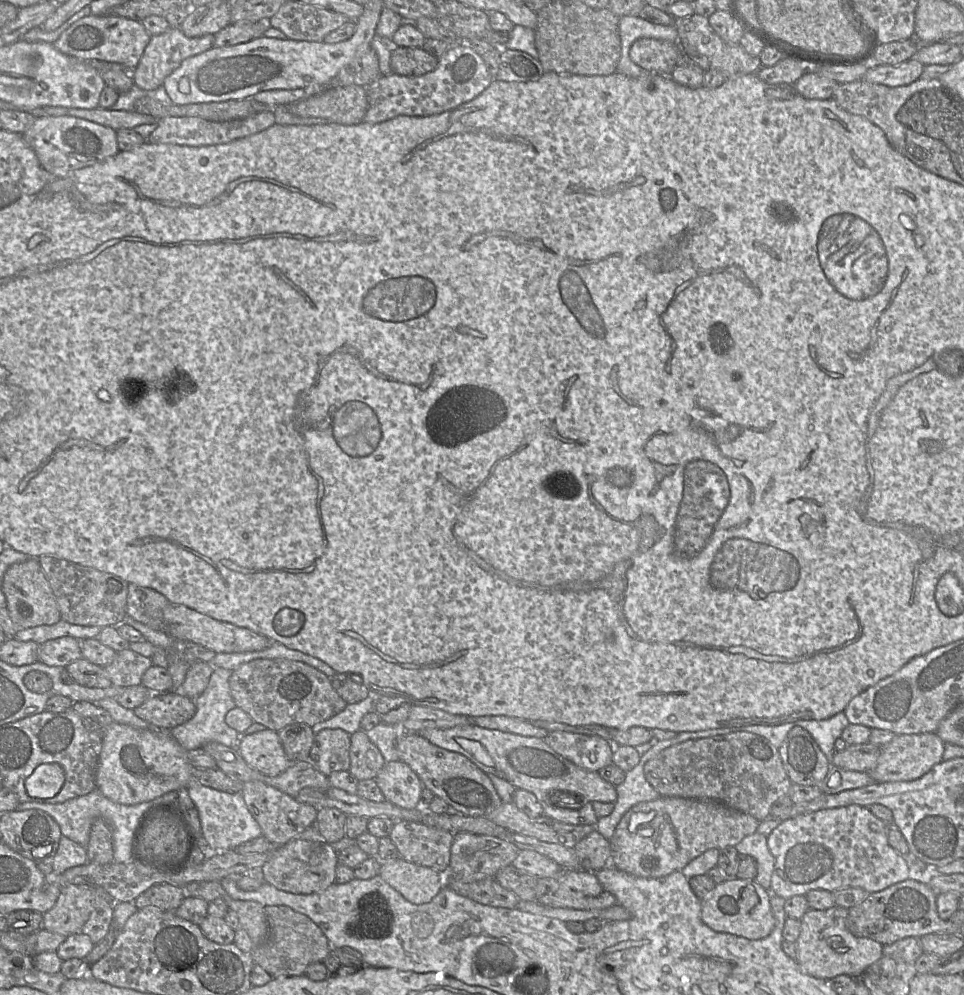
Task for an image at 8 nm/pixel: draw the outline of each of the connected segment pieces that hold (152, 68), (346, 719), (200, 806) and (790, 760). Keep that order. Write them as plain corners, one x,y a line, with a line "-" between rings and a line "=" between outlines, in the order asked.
170,27
166,32
151,36
143,55
131,72
134,84
143,90
154,90
163,86
164,80
176,70
181,63
192,56
203,53
214,47
215,35
207,34
200,37
187,37
180,28
=
370,693
367,698
360,702
347,704
342,712
312,726
313,733
316,734
323,729
342,729
350,735
355,733
361,729
360,722
363,716
374,710
376,695
382,694
=
191,781
187,786
201,826
201,834
211,853
235,850
240,845
262,836
262,830
246,807
241,793
227,793
=
797,726
790,730
778,751
793,784
818,785
831,766
812,736

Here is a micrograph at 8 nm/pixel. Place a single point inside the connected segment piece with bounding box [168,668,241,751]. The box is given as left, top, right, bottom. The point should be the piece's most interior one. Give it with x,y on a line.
208,724

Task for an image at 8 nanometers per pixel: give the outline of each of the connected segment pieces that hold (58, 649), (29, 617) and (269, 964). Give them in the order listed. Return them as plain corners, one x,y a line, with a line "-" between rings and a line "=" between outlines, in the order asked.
63,636
45,641
39,644
37,650
37,661
48,666
66,667
80,658
80,641
74,637
=
27,559
11,565
4,574
2,591
9,616
20,630
40,625
52,625
61,619
55,596
38,559
=
285,905
265,906
269,926
267,940
254,947
251,954
255,964
277,977
305,975
306,968
323,960
331,953
329,940
307,915

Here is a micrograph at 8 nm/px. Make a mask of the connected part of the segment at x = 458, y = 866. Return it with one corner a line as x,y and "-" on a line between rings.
458,832
451,846
449,873
464,882
494,879
501,869
512,865
519,851
506,839

